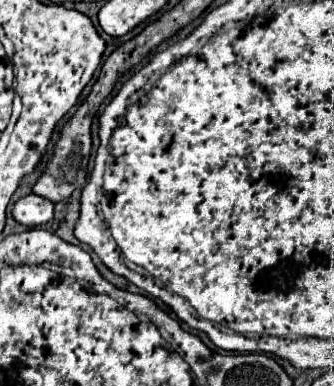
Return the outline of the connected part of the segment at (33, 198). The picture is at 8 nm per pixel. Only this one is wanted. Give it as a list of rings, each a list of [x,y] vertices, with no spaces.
[[[27,194],[13,204],[11,216],[23,226],[41,226],[53,218],[53,202],[37,194]]]

